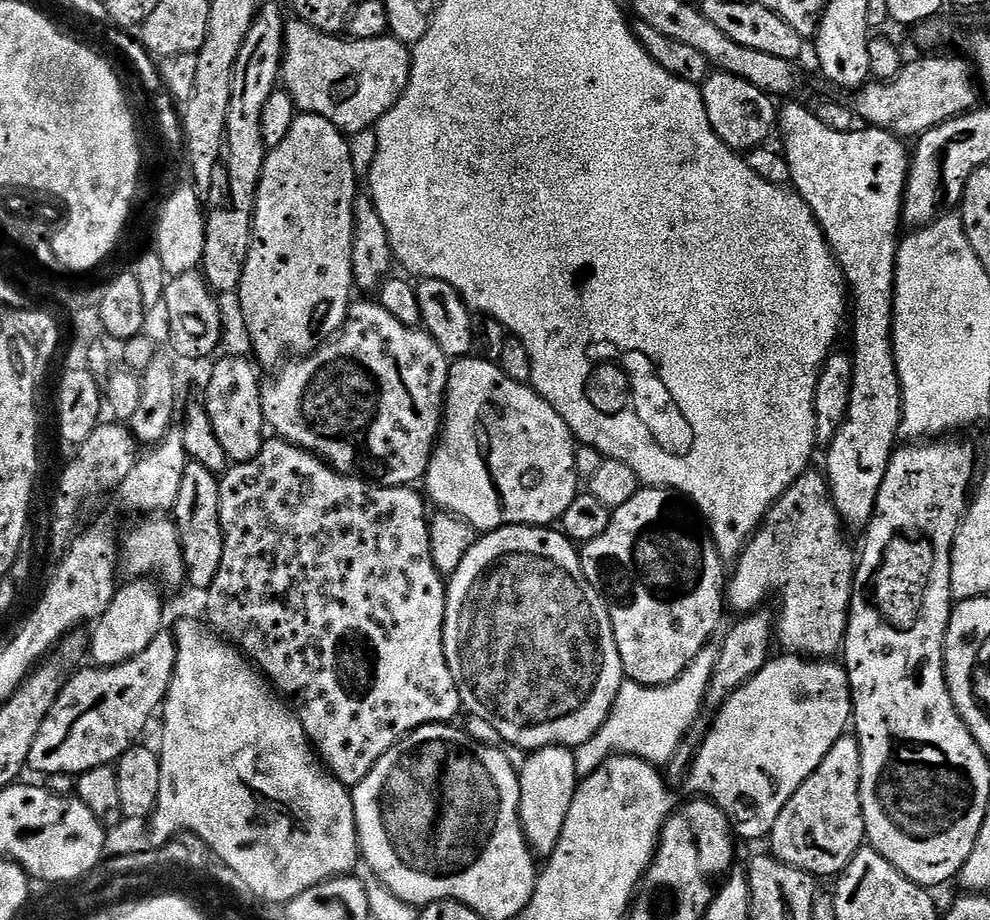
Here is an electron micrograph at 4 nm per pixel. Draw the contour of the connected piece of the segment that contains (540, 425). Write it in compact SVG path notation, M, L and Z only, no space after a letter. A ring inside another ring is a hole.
M469 354L463 358L456 358L448 366L448 385L444 395L444 419L438 437L438 443L432 453L428 463L428 474L426 485L428 492L426 496L429 501L437 504L437 509L445 513L451 513L452 516L464 520L474 529L487 534L497 528L509 528L511 524L527 524L529 526L548 526L553 522L559 521L561 514L570 506L570 502L578 495L578 479L575 470L575 452L578 447L572 431L564 419L560 417L558 410L546 400L539 396L535 388L528 384L519 384L510 379L502 369L499 363L488 360L475 360L475 355Z

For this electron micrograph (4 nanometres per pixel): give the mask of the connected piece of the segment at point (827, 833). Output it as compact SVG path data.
M852 734L840 736L818 770L782 806L782 814L778 814L770 833L771 855L817 878L839 877L866 844L866 796L862 791L865 776L860 767L860 741Z

